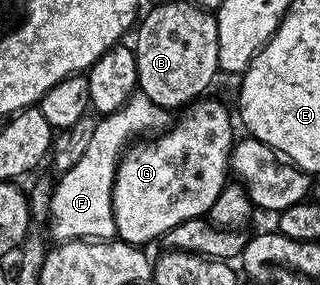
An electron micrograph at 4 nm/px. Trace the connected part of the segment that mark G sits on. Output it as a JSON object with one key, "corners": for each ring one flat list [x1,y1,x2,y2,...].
{"corners":[[199,98,194,101,182,113,183,116,174,121,166,131,158,133,148,144,139,145,135,142,130,145,119,157,119,162,116,166,115,181,112,184,112,216,115,223,115,236,123,240,126,244,136,246,147,246,150,240,158,241,169,230,173,230,173,226,177,226,186,220,192,220,198,216,206,217,211,211,213,202,217,202,217,194,221,194,223,185,229,180,229,165,231,163,231,149,233,147,233,135,231,136,231,116,233,120,233,112,226,108,219,100,207,100,208,98]]}

